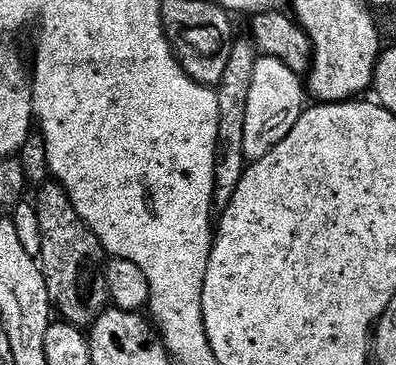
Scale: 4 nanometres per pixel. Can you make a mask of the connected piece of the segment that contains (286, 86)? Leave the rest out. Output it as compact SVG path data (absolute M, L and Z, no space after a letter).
M266 57L256 58L253 69L253 85L249 85L249 105L245 109L245 157L254 161L265 157L269 149L276 147L297 125L305 110L305 83L281 61Z

